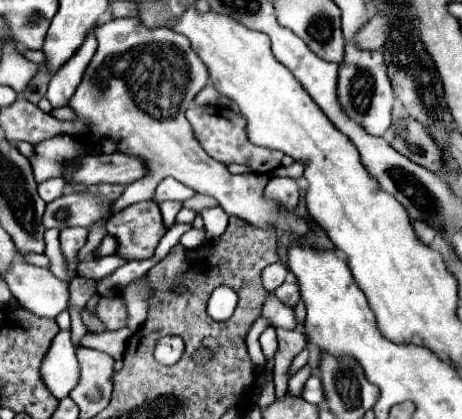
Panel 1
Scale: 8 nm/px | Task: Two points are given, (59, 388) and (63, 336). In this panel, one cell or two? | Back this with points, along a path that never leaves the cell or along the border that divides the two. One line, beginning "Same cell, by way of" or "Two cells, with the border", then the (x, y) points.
Same cell, by way of (58, 362)

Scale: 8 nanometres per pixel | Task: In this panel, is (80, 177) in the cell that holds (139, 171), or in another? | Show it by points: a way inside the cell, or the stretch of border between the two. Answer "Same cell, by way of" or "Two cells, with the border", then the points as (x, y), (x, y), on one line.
Same cell, by way of (111, 171)

